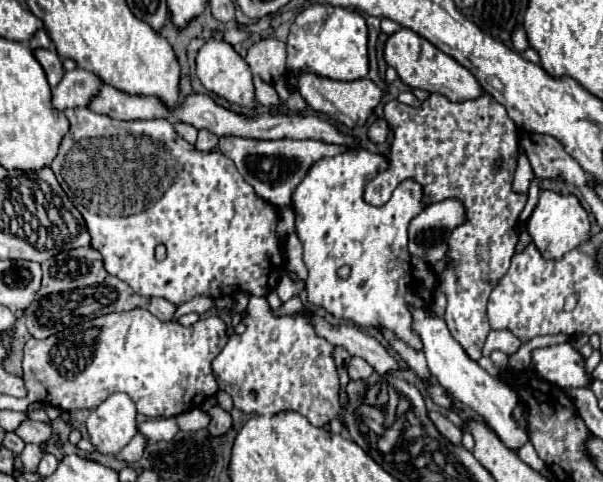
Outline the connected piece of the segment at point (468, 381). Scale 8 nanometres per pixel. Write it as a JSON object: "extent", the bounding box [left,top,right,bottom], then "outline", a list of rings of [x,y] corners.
{"extent":[413,308,529,452],"outline":[[[425,308],[413,310],[413,330],[421,336],[429,370],[437,378],[437,382],[459,402],[473,408],[509,450],[517,452],[519,448],[523,448],[529,442],[529,434],[517,424],[517,420],[513,420],[513,408],[517,406],[517,396],[513,388],[501,382],[497,376],[487,374],[477,362],[473,362],[465,354],[465,350],[453,340],[443,318],[433,318],[431,312]]]}

